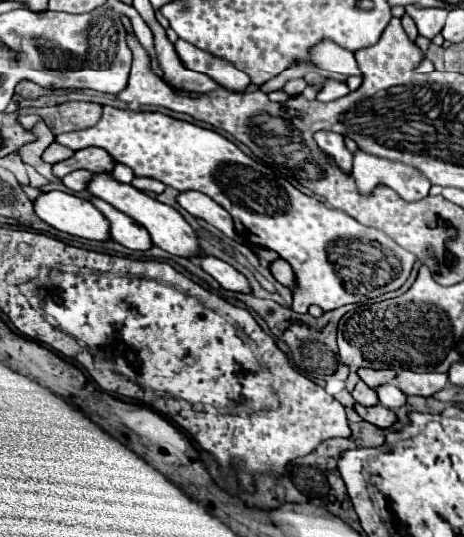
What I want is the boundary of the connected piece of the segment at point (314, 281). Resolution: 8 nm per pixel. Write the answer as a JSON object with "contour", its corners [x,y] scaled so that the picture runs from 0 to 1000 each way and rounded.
{"contour":[[[241,197],[220,201],[220,220],[207,235],[172,242],[172,246],[138,246],[121,253],[121,264],[172,279],[190,272],[216,272],[233,279],[233,287],[263,305],[276,305],[293,328],[328,328],[349,335],[358,346],[379,350],[384,358],[427,354],[470,376],[487,395],[496,395],[513,439],[530,454],[565,458],[595,466],[603,480],[612,480],[638,510],[642,536],[634,536],[629,577],[662,583],[664,570],[685,568],[698,581],[720,577],[741,566],[780,562],[793,555],[823,551],[832,544],[858,540],[884,514],[884,503],[897,488],[897,477],[871,462],[862,462],[845,443],[815,432],[810,425],[780,421],[746,395],[707,387],[698,376],[651,361],[621,335],[591,324],[569,305],[534,294],[504,264],[483,257],[478,250],[431,238],[414,227],[379,223],[349,209],[293,209],[293,205],[259,205]]]}

